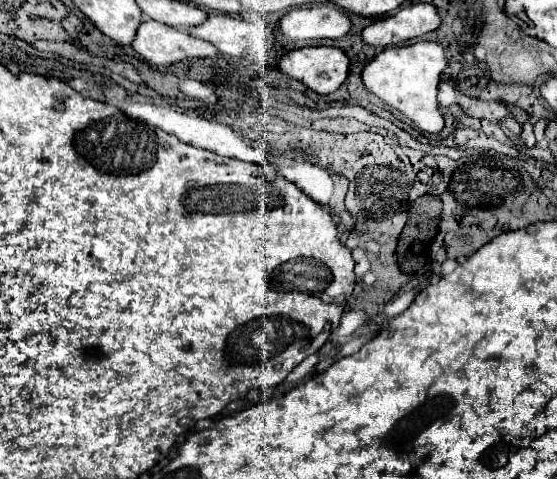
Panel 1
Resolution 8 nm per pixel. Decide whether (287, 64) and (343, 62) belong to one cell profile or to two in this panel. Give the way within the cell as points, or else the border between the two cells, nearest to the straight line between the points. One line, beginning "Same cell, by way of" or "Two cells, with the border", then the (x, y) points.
Same cell, by way of (293, 70)

